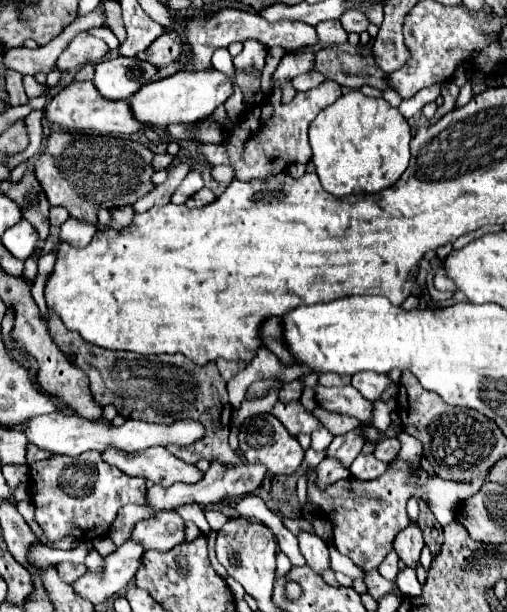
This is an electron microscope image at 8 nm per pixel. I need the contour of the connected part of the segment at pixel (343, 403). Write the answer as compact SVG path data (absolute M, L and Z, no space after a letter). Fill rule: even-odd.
M318 386L314 400L318 406L326 408L328 412L350 414L350 416L362 420L362 424L370 424L372 402L366 400L362 394L358 394L358 390L354 390L354 386L340 386L340 388Z

